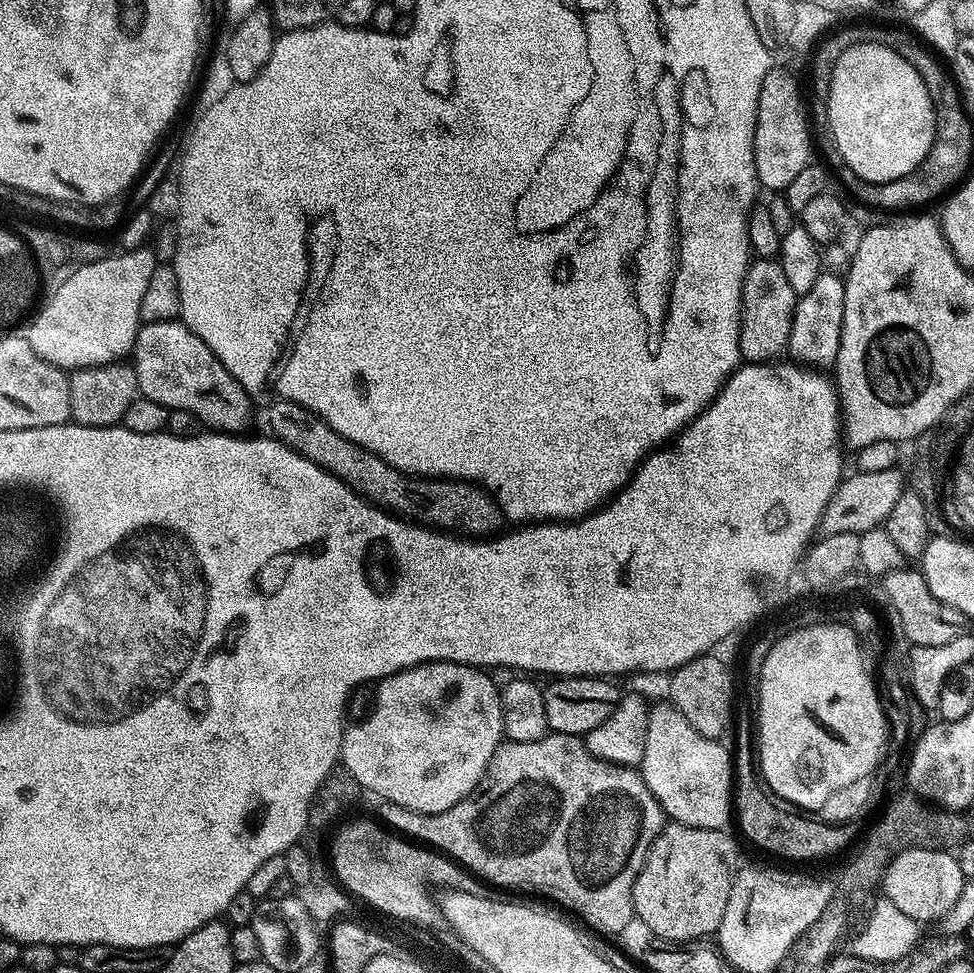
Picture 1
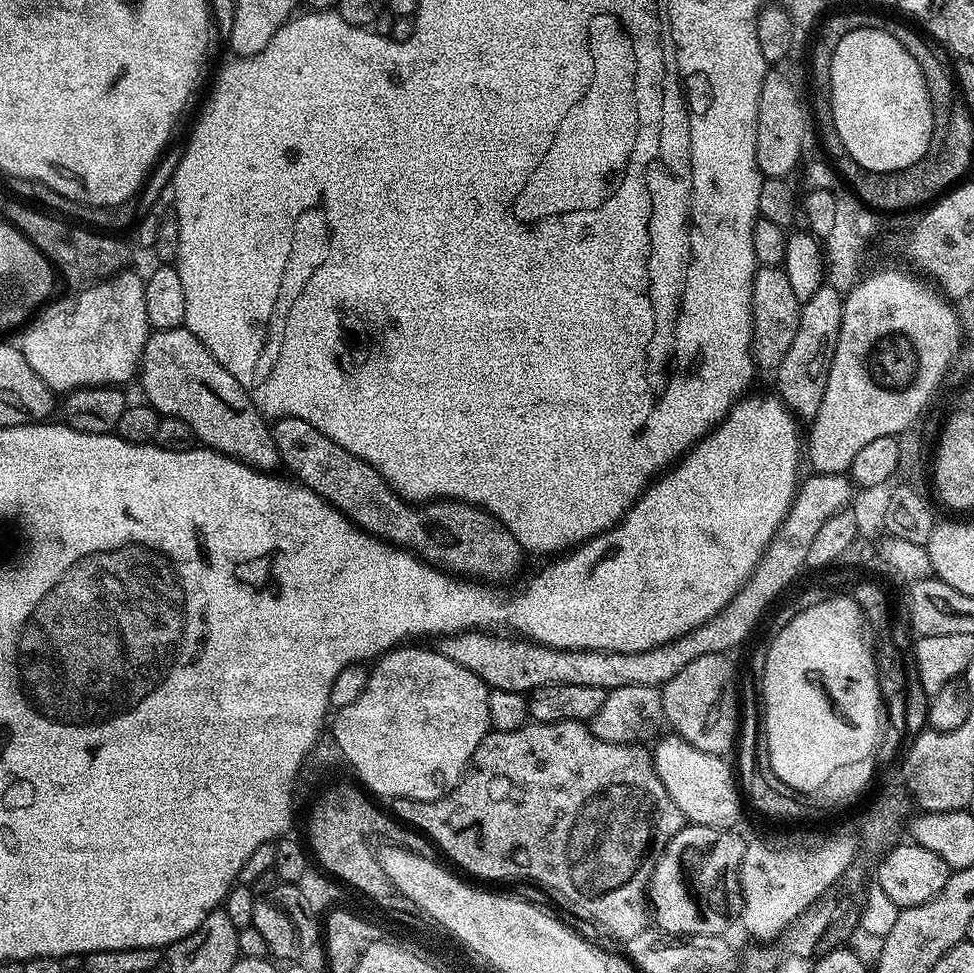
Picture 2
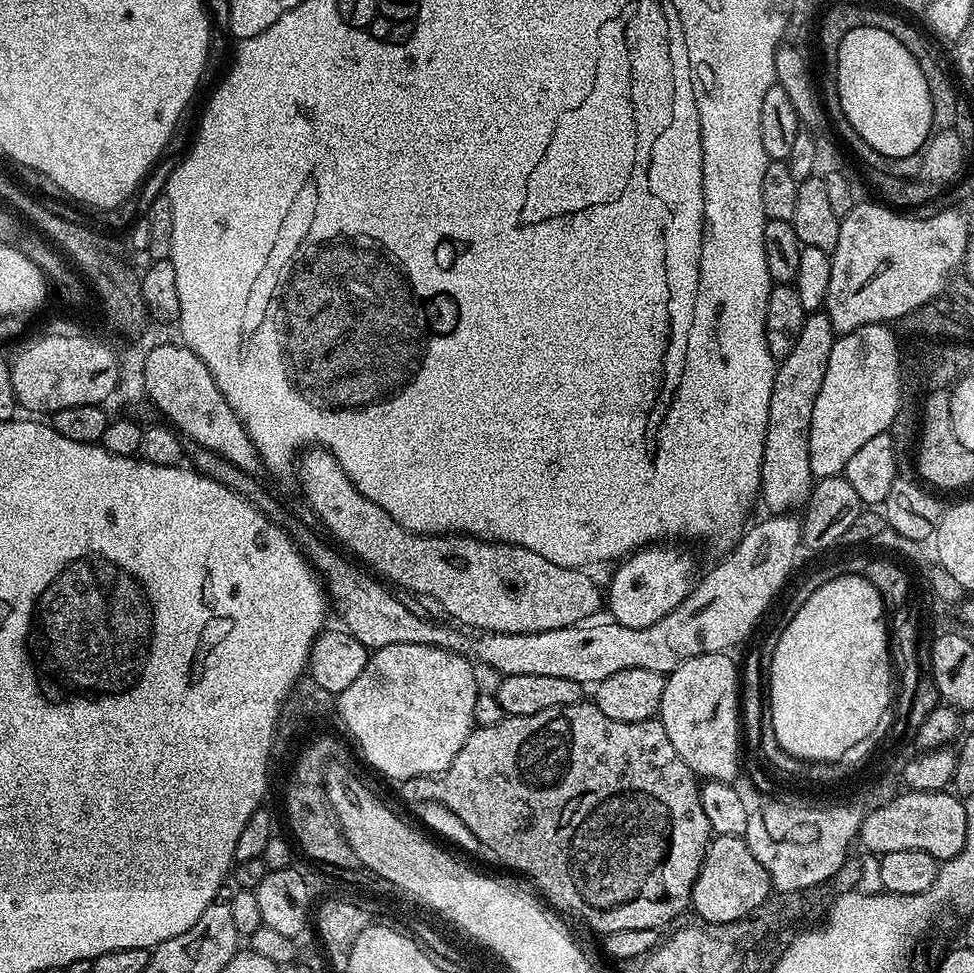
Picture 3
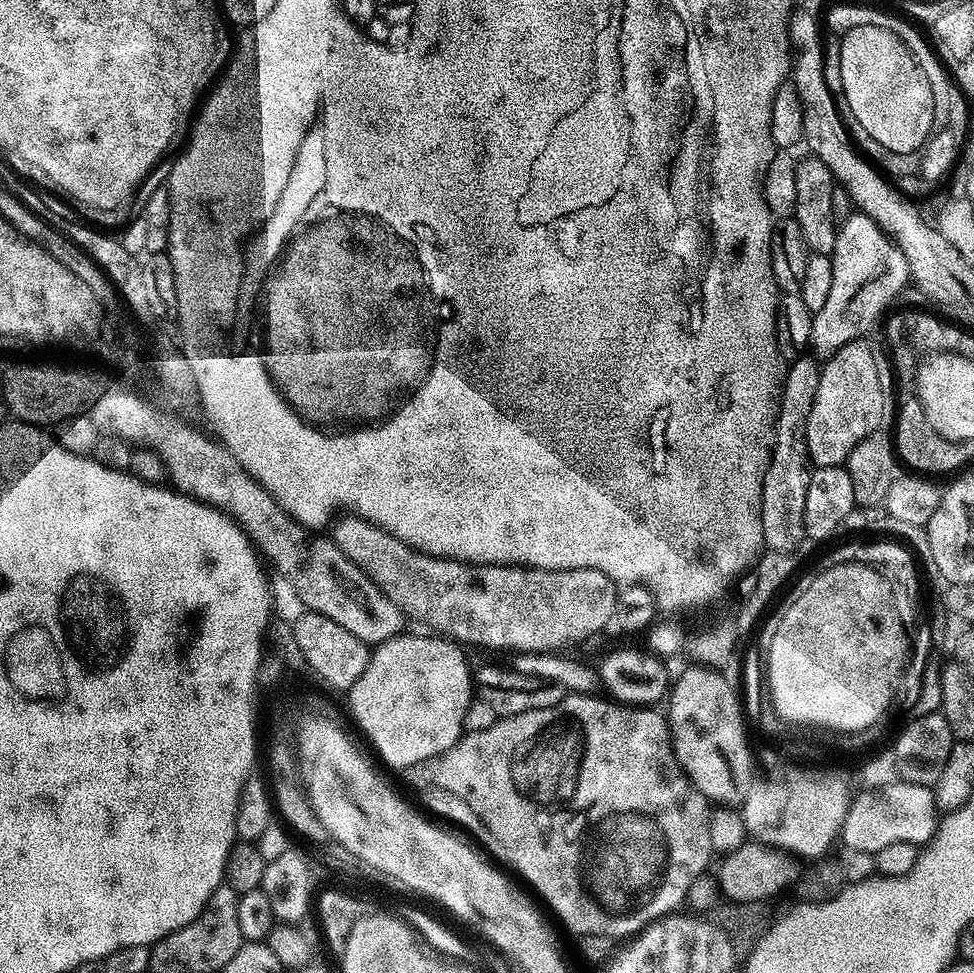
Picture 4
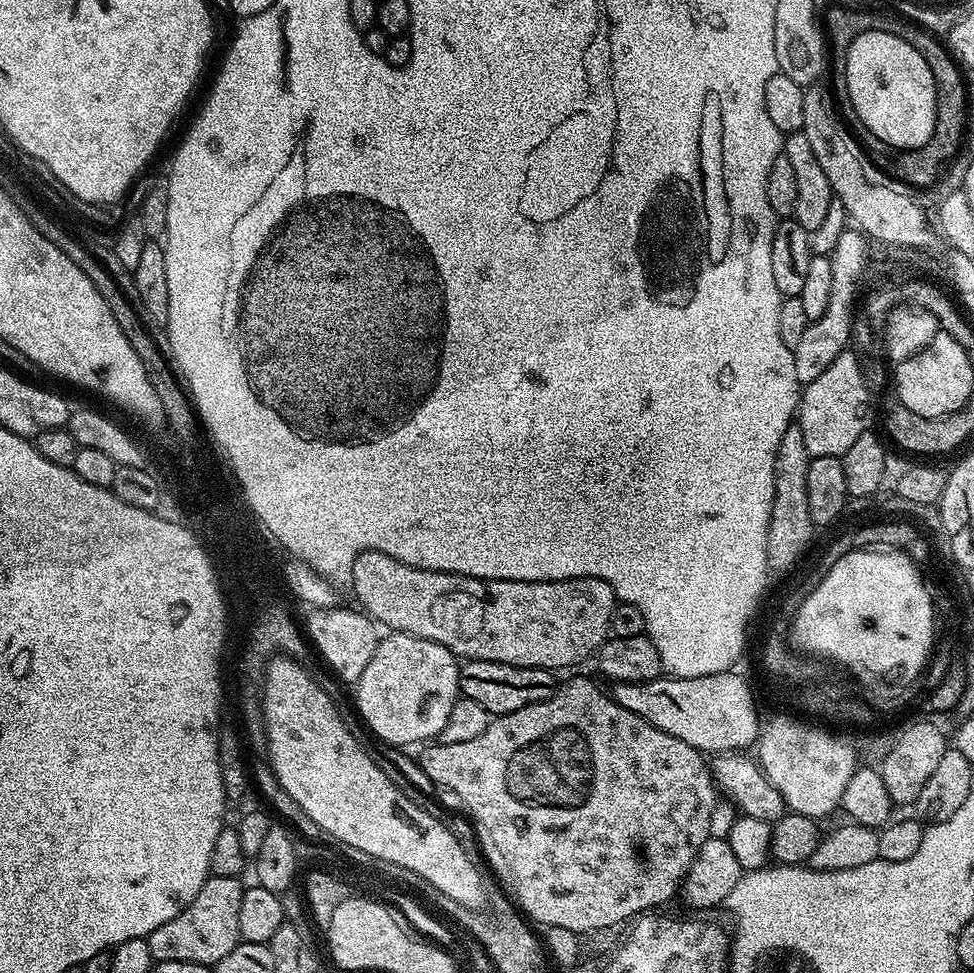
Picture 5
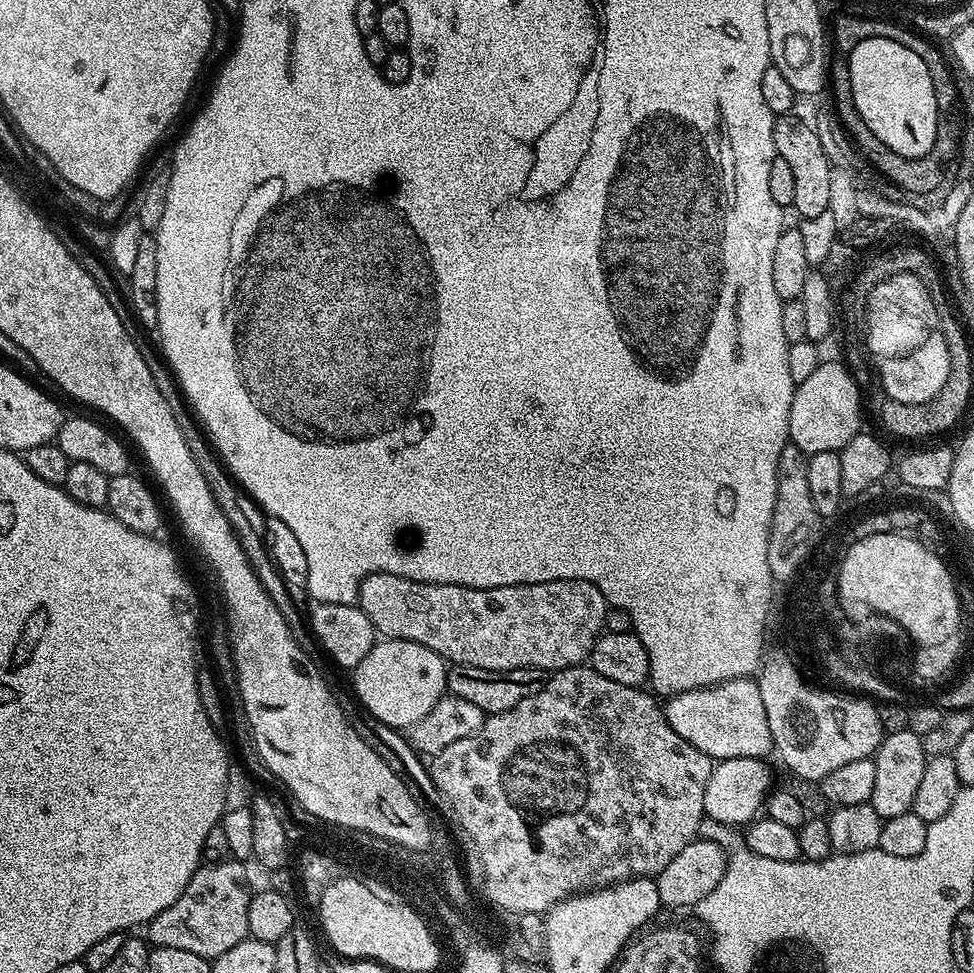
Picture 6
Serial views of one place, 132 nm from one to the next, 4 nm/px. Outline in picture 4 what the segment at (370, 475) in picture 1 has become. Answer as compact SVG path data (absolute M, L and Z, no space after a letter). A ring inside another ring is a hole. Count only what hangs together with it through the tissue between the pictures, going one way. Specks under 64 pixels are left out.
M345 515L336 525L331 525L330 539L364 571L398 610L409 621L417 620L425 624L425 629L439 634L461 645L477 644L480 648L501 648L507 654L520 652L563 653L572 650L575 644L596 636L612 620L616 608L618 612L618 586L602 574L602 570L542 570L541 568L503 568L497 564L463 564L457 560L439 560L437 556L427 556L424 552L406 546L398 538L391 536L384 528L379 528L363 520L361 516Z

